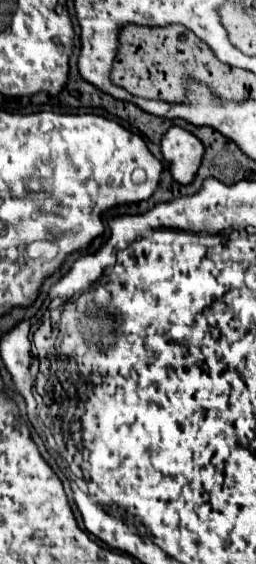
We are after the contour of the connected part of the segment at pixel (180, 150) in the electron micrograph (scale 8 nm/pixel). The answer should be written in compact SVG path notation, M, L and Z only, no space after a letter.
M170 127L162 139L162 155L170 163L170 173L180 185L190 185L200 167L204 145L192 133Z

